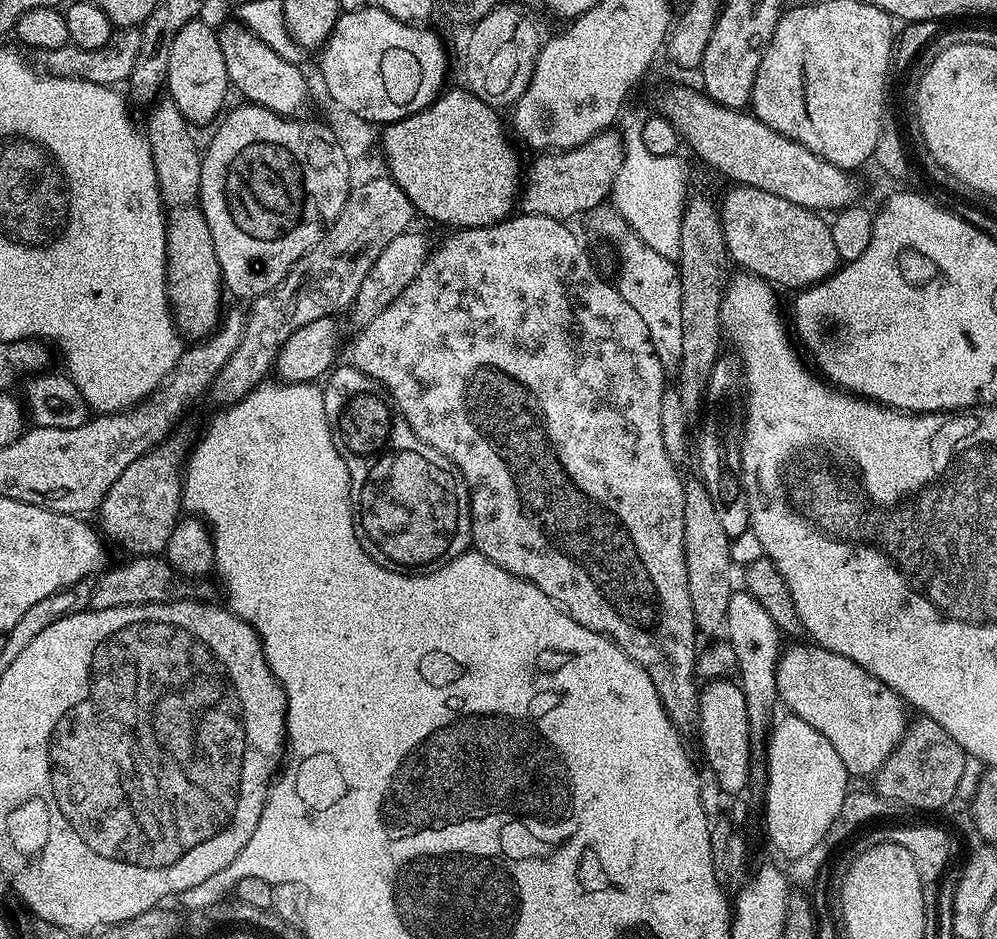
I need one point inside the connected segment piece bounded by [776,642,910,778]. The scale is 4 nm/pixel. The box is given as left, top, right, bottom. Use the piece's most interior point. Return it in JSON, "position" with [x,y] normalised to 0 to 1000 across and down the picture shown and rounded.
{"position":[867,767]}

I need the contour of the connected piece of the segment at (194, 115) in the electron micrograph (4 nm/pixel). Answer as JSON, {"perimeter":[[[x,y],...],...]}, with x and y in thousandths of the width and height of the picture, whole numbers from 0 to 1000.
{"perimeter":[[[205,19],[187,23],[187,28],[179,32],[179,40],[175,40],[175,49],[171,49],[166,98],[193,134],[216,129],[226,118],[225,105],[231,99],[227,62],[223,62],[218,31],[213,31]]]}

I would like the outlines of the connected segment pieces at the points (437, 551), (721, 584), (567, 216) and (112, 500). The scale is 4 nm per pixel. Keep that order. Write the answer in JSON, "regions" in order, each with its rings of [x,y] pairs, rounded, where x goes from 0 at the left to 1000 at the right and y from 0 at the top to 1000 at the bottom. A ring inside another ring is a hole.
{"regions":[[[[352,390],[341,391],[334,391],[324,406],[325,431],[327,432],[329,453],[335,466],[335,475],[340,479],[341,487],[347,492],[351,505],[353,560],[357,563],[357,572],[363,581],[363,586],[367,586],[367,590],[371,590],[371,594],[375,594],[375,599],[379,599],[379,603],[410,611],[434,609],[451,599],[455,599],[463,589],[470,587],[473,579],[473,544],[469,538],[471,529],[469,527],[469,518],[461,507],[460,501],[443,483],[439,483],[439,479],[435,479],[435,475],[427,475],[427,471],[423,471],[423,466],[419,466],[419,462],[415,462],[415,458],[411,458],[409,450],[401,442],[401,436],[393,427],[393,422],[379,406],[367,398],[363,398],[363,394],[358,392]]],[[[700,509],[689,510],[686,517],[687,542],[685,543],[685,588],[688,590],[689,624],[692,627],[693,649],[696,650],[699,672],[708,679],[721,678],[727,670],[728,649],[736,629],[734,623],[734,592],[732,590],[733,572],[730,572],[724,556],[720,553],[720,545],[716,542],[714,527],[705,512]]],[[[611,138],[601,141],[596,147],[592,147],[579,158],[550,160],[539,166],[542,167],[531,179],[529,176],[520,210],[521,220],[532,230],[551,230],[557,234],[574,236],[577,230],[582,230],[585,226],[587,228],[597,226],[613,210],[616,190],[620,190],[620,181],[624,181],[626,151],[621,140]]],[[[170,463],[151,481],[130,492],[130,496],[118,505],[118,513],[106,522],[106,530],[100,536],[99,565],[133,593],[161,591],[183,550],[183,504],[191,480],[191,469],[189,473],[187,465],[177,463]]]]}

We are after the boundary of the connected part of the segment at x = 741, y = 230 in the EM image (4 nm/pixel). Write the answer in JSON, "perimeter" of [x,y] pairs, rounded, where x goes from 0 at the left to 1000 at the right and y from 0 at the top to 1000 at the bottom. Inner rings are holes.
{"perimeter":[[[745,198],[731,201],[726,214],[721,214],[720,223],[727,262],[735,282],[740,281],[747,291],[762,294],[775,305],[797,309],[823,302],[845,284],[841,265],[837,263],[834,237],[823,227],[788,215],[788,211],[780,211],[780,207],[768,207],[768,202]]]}

